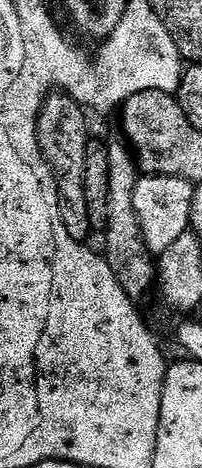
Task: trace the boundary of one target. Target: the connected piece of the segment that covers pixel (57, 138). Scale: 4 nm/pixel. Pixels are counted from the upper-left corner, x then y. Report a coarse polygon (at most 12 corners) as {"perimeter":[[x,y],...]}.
{"perimeter":[[52,94],[37,122],[69,238],[92,235],[83,105]]}

